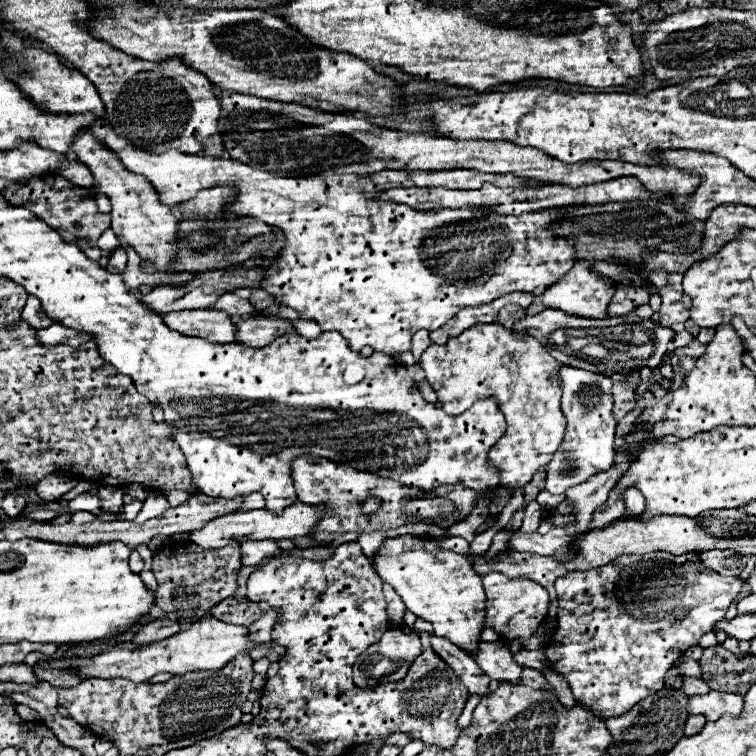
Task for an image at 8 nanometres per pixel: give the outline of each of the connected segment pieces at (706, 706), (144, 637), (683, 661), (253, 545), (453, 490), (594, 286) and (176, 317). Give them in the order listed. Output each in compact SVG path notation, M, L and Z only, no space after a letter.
M709 692L705 696L691 696L689 714L705 714L707 720L719 720L723 714L739 716L743 710L743 696L729 692Z
M153 620L149 624L145 624L133 638L135 644L151 644L151 642L159 642L159 640L165 640L173 634L179 632L179 624L173 622L173 620Z
M681 656L677 662L675 662L675 668L681 676L701 676L701 666L697 660L693 658L687 658L687 656Z
M247 540L241 544L243 566L259 566L279 552L277 540Z
M443 486L443 488L435 488L429 494L439 494L439 496L447 496L451 498L451 502L455 506L459 506L459 516L467 516L473 508L473 502L477 498L477 492L471 488L463 488L463 486Z
M577 262L571 272L567 272L563 278L559 278L555 284L551 284L551 288L547 288L547 292L537 296L525 312L529 316L533 316L535 312L541 312L543 308L559 308L559 310L563 310L567 314L575 314L575 316L605 318L607 304L609 304L613 292L615 292L615 284L611 280L605 280L601 274L591 272L589 262Z
M183 310L163 316L163 322L185 336L199 336L207 342L235 342L235 324L223 310Z

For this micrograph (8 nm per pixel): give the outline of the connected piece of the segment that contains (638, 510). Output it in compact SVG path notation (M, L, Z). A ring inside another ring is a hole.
M625 488L623 500L625 500L625 510L629 516L639 518L645 512L645 498L637 488Z

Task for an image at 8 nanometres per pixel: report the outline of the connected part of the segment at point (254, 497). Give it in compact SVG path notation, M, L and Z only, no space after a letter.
M253 492L243 500L241 510L253 510L253 508L265 508L265 500L263 500L263 496L259 492Z

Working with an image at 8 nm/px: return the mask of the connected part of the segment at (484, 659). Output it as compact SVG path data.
M503 640L495 644L479 642L479 648L473 652L473 660L491 680L499 680L499 682L505 680L517 684L521 678L521 668L513 662L509 644Z

